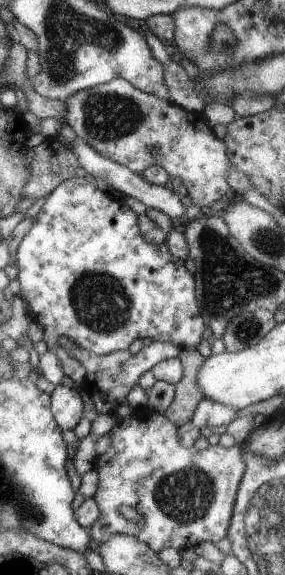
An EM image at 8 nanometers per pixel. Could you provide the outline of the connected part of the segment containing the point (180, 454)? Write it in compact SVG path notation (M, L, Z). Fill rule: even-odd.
M145 407L134 412L132 417L119 418L111 422L109 433L111 445L94 459L98 483L92 496L99 508L97 519L87 528L93 541L102 544L113 534L135 536L145 543L156 554L166 547L173 547L182 554L188 554L191 547L201 541L214 543L226 535L231 517L231 506L234 502L236 487L245 469L237 445L222 448L208 445L205 449L197 449L193 444L182 446L174 423L171 423L161 410ZM130 505L142 517L141 524L126 523L117 507Z

